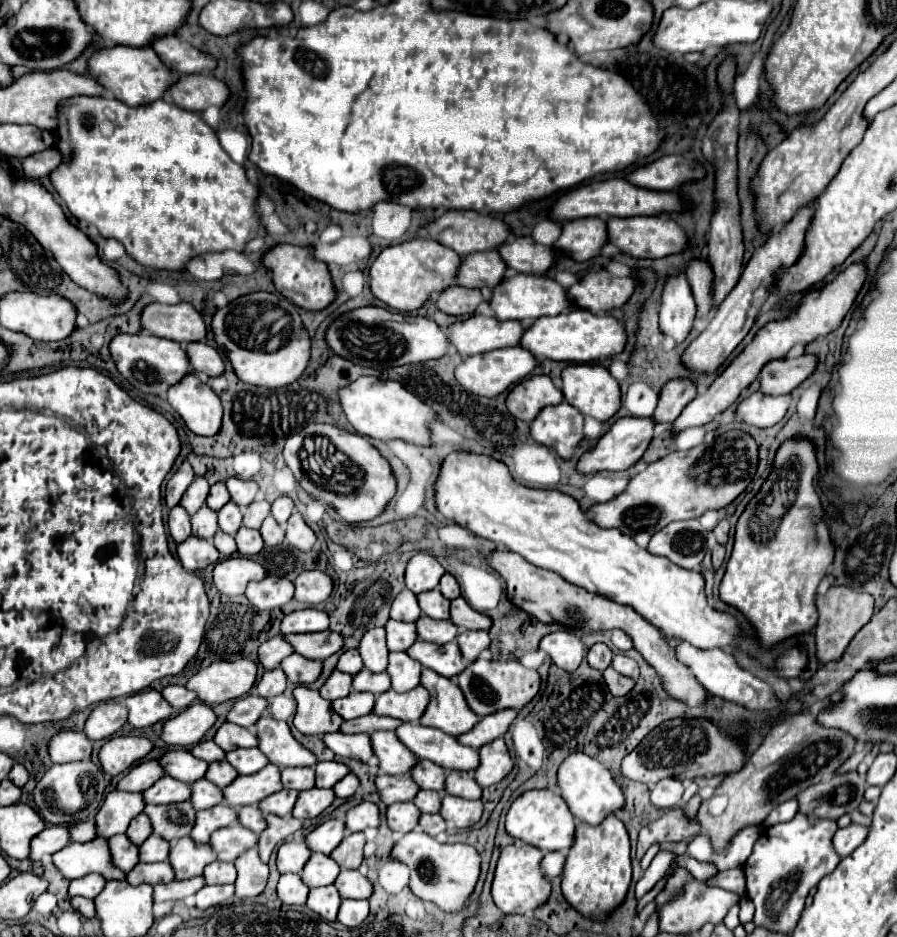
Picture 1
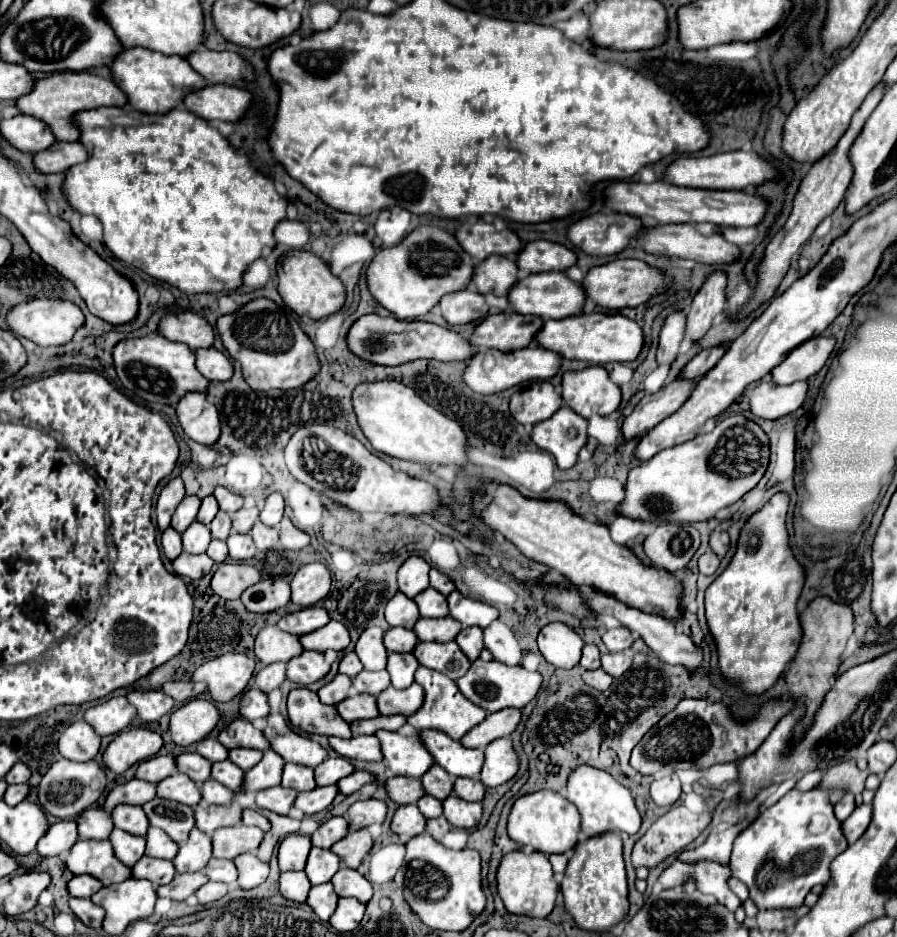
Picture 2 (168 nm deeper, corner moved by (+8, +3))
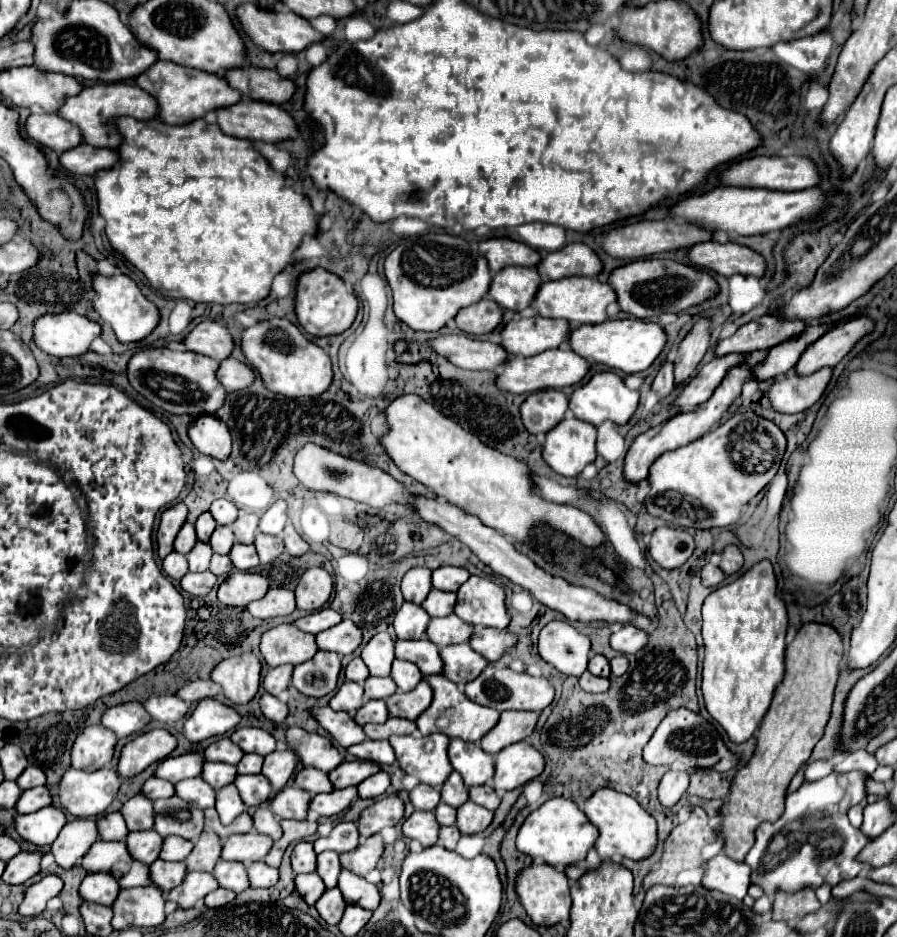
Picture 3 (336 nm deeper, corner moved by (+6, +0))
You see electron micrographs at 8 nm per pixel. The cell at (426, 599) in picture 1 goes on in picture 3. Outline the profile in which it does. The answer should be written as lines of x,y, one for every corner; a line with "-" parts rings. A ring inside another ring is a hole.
431,589
427,599
421,603
421,607
431,617
447,617
449,613
453,613
453,607
455,607
455,593
445,593
445,591

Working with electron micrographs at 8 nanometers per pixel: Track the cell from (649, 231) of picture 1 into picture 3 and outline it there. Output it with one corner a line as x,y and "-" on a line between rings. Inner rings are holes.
717,241
695,243
695,245
687,247
685,253
693,265
705,267
705,269
715,271
725,277
731,277
735,273
761,277
765,271
765,261
759,253
755,253
749,247
731,243
731,241
727,241
727,243
717,243

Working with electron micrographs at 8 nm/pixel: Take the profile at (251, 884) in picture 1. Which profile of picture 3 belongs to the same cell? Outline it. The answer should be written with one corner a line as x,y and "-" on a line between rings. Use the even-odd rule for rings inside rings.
263,861
247,863
245,869
247,869
247,877
249,877
251,887
273,887
277,883
277,879
279,879
279,871
269,867

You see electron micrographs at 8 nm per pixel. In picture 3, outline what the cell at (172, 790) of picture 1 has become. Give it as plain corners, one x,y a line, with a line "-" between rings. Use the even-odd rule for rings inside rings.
201,777
183,779
183,781
175,783
175,795
199,809
213,807
213,803
215,803
215,789
209,787
209,783
205,783

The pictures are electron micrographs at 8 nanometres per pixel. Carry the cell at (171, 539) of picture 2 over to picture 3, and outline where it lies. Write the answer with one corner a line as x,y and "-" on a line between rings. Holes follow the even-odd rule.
171,551
165,559
163,559
163,571
173,577
173,579
181,579
181,575
185,575
187,571
187,559
183,553
177,553
177,551

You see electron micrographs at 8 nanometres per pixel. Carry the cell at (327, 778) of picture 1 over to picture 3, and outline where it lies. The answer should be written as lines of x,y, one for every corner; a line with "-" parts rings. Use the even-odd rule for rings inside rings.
343,761
339,767
329,771
329,781
333,783
335,789
349,787
349,785
359,785
367,777
375,775
381,767
371,761

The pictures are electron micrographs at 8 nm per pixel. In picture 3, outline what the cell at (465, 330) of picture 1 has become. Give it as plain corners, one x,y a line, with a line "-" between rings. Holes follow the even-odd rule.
531,317
531,319
517,319
509,321
501,329
501,347
509,351
509,355
539,355
547,349
557,349
567,343
569,337
569,323
561,319
545,319
545,317

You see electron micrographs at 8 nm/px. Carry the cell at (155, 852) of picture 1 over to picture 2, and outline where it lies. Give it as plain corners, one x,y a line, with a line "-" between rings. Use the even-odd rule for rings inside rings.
149,828
147,832
147,850
145,856
151,858
165,858
165,860
173,860
175,852
179,850
179,846
159,828

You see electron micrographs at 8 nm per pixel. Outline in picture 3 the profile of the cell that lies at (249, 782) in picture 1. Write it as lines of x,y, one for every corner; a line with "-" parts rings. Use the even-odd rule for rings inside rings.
273,751
269,757
265,757
261,773
269,779
273,793
285,787
285,783
293,775
295,763
297,763
297,757
293,755
293,751

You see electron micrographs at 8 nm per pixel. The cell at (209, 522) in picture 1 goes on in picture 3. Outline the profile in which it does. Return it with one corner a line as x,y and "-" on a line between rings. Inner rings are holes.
197,541
195,547
187,553
187,561
189,561
189,571
205,571
209,567
209,559
213,555
213,549
209,547
209,543

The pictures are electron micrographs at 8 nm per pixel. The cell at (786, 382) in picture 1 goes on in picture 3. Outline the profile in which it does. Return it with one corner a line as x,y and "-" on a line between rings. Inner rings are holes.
861,317
827,331
803,351
797,365
793,367
793,373
805,377
823,367
835,367
853,349
853,345
871,329
873,321

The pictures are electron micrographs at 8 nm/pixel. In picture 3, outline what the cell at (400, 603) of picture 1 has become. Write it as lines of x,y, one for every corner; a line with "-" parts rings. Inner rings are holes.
405,601
395,615
393,627
399,639
423,639
429,619
431,617
423,611
423,607

